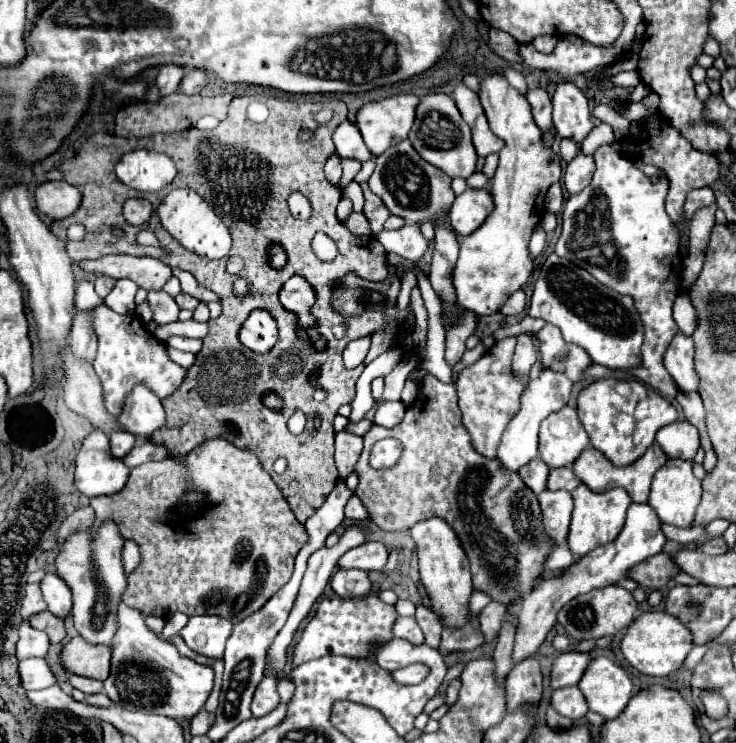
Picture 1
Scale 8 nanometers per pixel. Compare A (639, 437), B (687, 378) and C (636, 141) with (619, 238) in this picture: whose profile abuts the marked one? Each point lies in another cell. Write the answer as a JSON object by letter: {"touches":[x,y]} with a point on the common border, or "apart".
{"A":{"touches":[654,389]},"B":{"touches":[665,366]},"C":{"touches":[665,201]}}

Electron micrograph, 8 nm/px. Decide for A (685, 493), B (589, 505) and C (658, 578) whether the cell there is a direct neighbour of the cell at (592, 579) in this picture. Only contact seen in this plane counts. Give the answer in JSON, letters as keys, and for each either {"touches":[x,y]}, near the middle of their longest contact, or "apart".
{"A":{"touches":[655,511]},"B":{"touches":[614,538]},"C":{"touches":[640,562]}}

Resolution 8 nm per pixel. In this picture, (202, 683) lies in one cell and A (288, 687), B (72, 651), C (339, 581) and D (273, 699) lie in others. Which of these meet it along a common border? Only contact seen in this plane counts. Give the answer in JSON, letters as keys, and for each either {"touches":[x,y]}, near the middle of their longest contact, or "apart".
{"A":"apart","B":{"touches":[110,662]},"C":"apart","D":"apart"}

